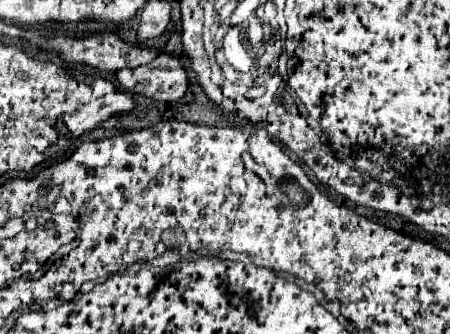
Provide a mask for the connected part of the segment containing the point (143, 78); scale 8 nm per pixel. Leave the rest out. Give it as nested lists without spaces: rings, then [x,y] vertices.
[[[159,53],[157,59],[135,69],[121,69],[115,73],[115,77],[125,91],[153,101],[171,103],[181,99],[187,91],[185,69],[167,53]]]

